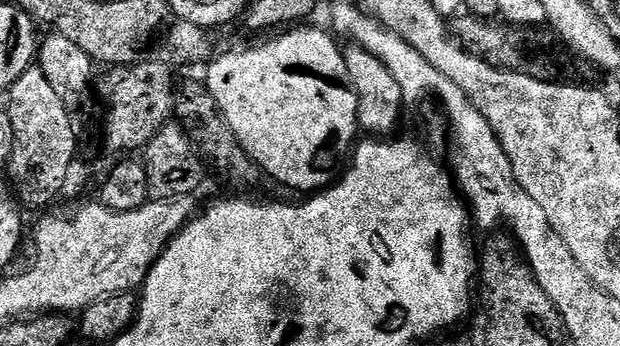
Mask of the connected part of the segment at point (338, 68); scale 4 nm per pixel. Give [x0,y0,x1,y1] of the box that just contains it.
[206,24,358,194]

